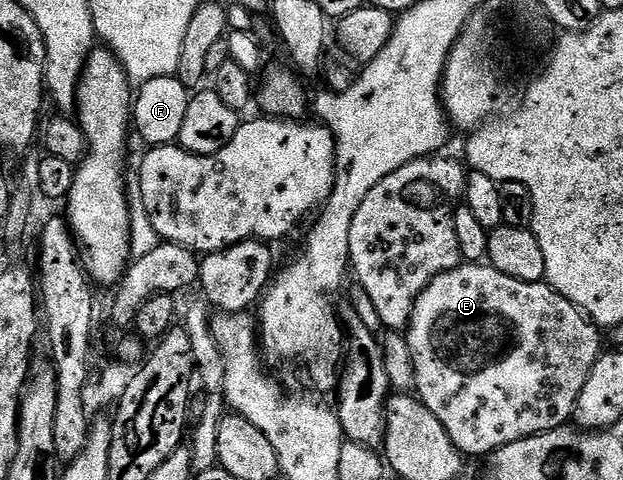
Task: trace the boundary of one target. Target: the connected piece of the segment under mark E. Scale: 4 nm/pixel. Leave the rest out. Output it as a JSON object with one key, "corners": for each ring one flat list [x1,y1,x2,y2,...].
{"corners":[[463,261,451,271,433,277,433,281,429,281,429,285,419,294,413,305,411,319,405,328,406,335,407,355,413,361,415,370,414,394,427,406,429,413,433,413,437,421,441,421,441,425,445,427,445,433,449,433,449,441,464,457,470,457,470,455,487,457,499,447,509,445,513,441,521,441,525,437,533,437,537,433,545,433,570,424,575,414,577,397,581,397,581,389,585,389,585,381,589,381,589,373,601,354,600,328,596,327,578,307,573,306,565,297,561,297,561,293,548,287,546,282,526,283,517,281,513,277,505,277,505,273,493,269,486,262]]}

